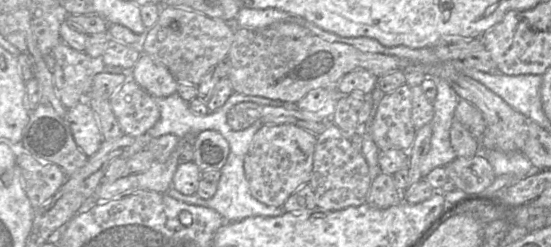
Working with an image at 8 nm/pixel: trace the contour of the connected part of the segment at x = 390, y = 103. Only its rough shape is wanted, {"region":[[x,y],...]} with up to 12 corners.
{"region":[[408,83],[382,97],[370,124],[380,151],[410,149]]}

